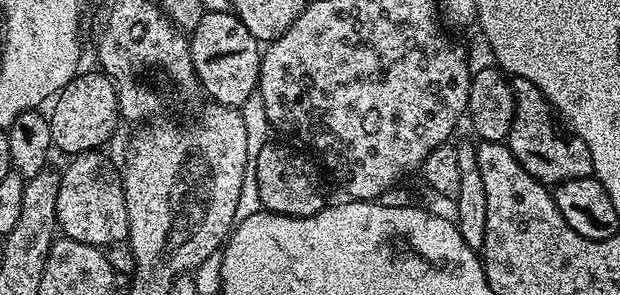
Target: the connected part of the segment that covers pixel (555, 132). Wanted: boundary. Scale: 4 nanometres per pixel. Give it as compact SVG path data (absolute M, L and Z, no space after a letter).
M512 76L510 83L515 112L506 143L517 162L545 186L555 186L564 184L567 180L592 176L592 159L590 150L586 150L586 142L582 142L582 138L578 138L575 132L561 123L556 109L542 94L542 90L538 90L534 82L521 76Z

